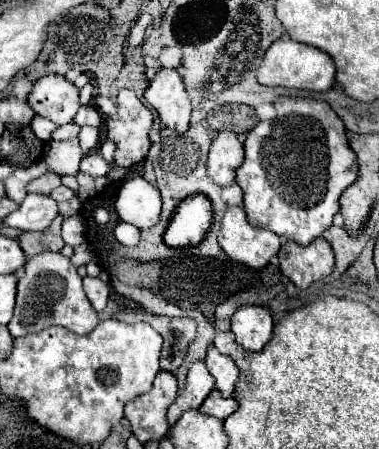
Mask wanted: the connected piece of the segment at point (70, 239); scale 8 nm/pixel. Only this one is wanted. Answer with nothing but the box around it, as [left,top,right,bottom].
[62,217,84,247]

